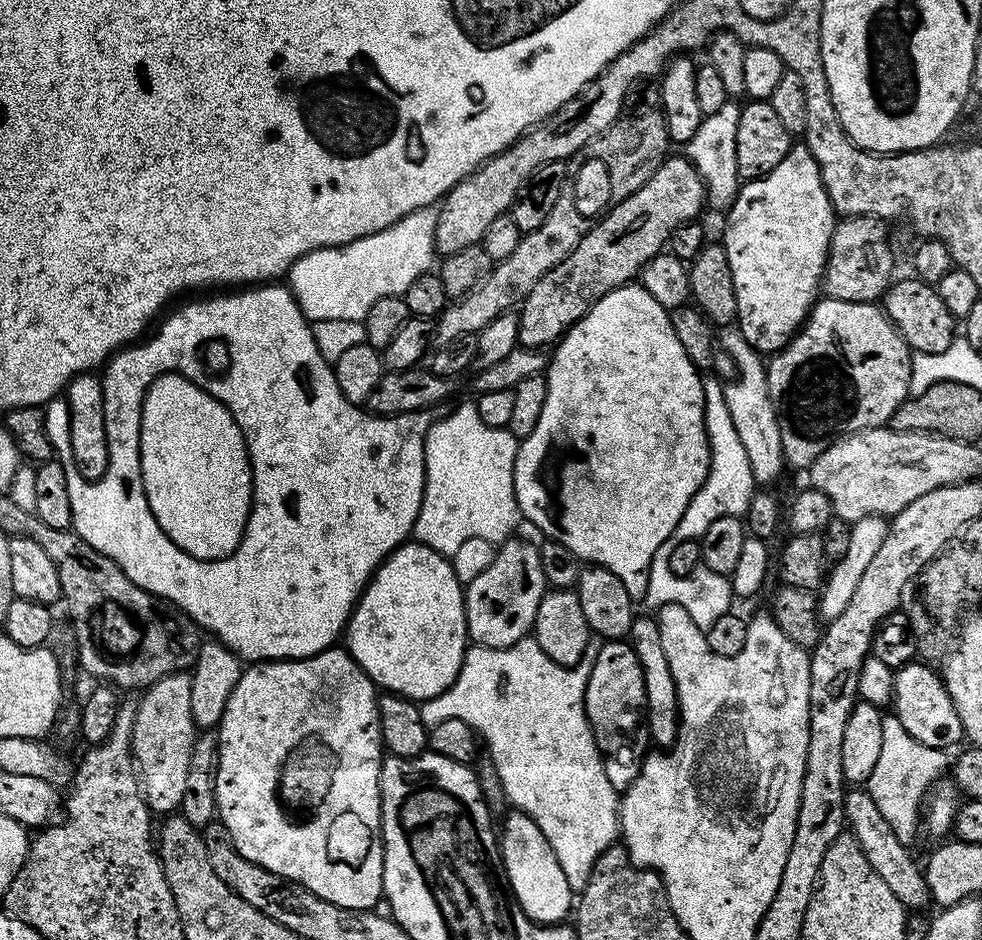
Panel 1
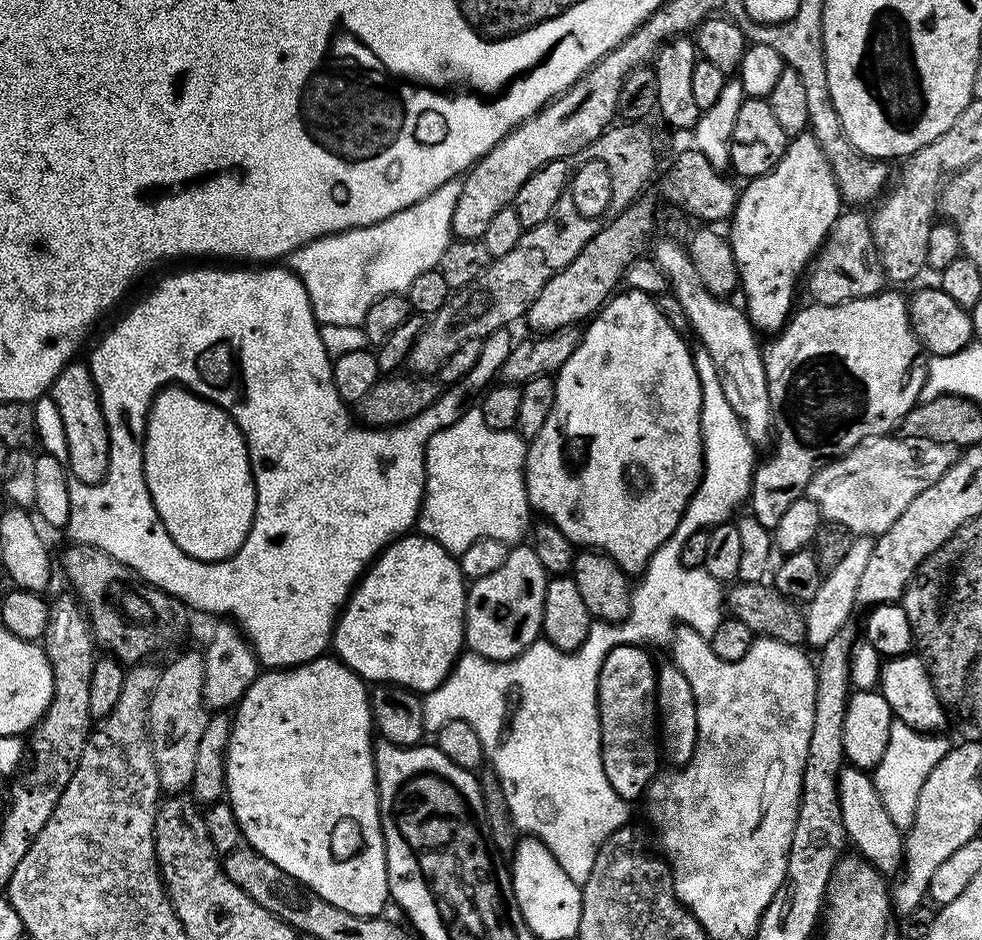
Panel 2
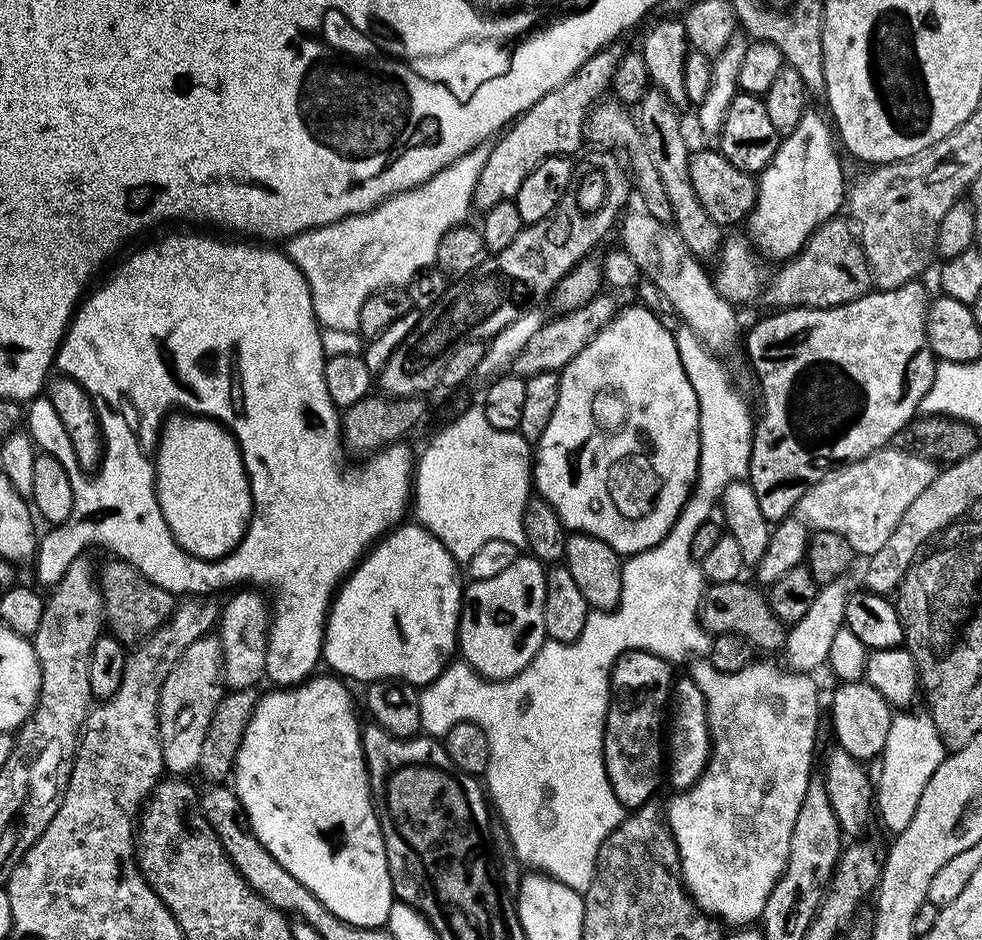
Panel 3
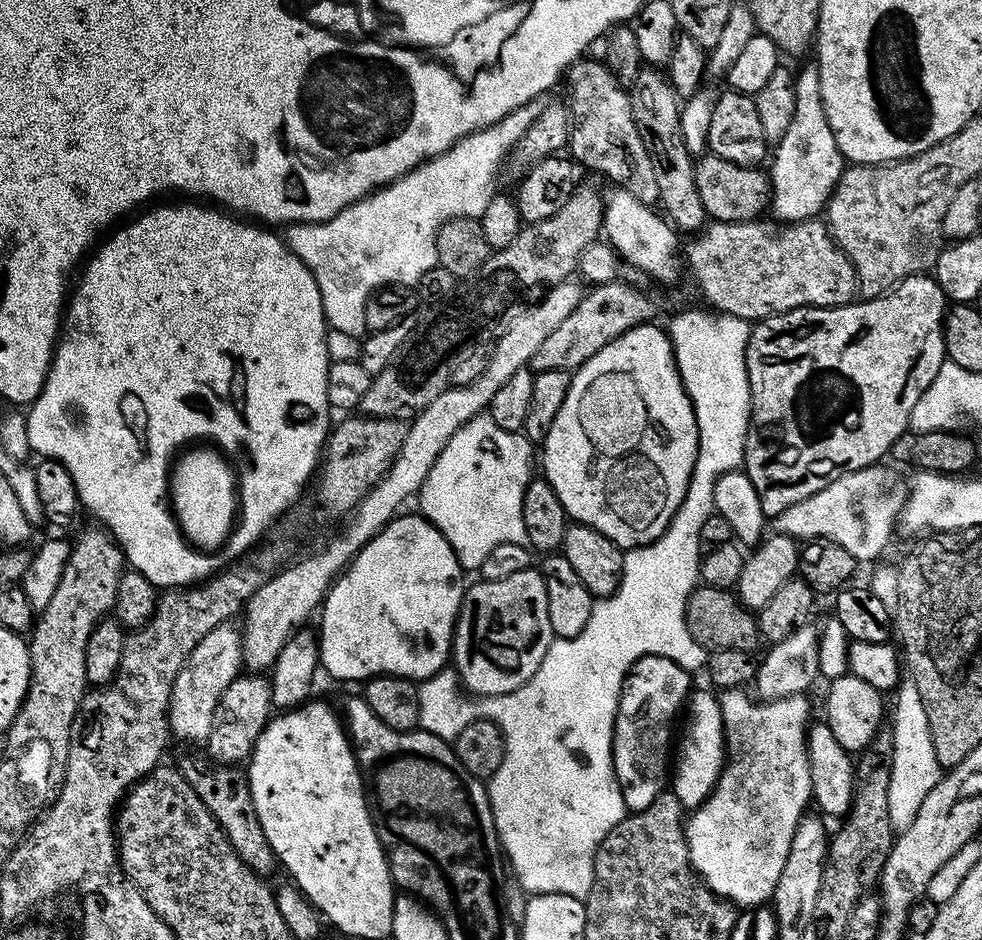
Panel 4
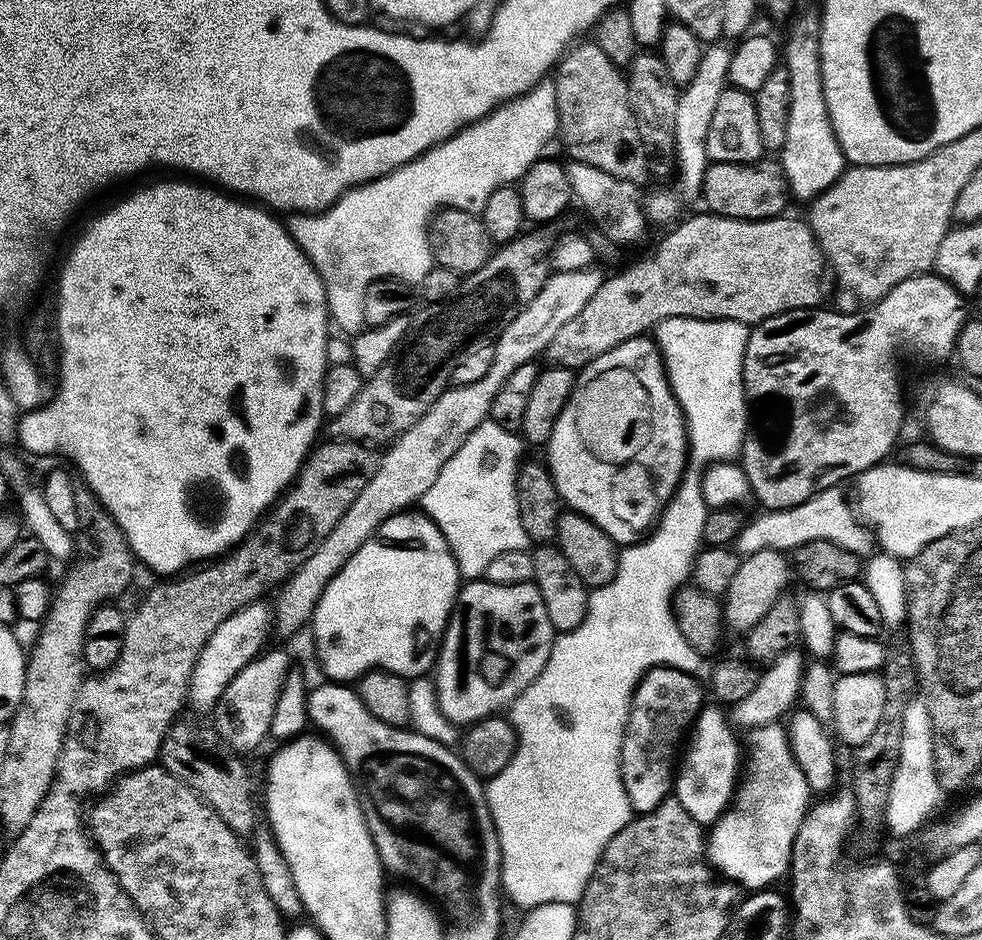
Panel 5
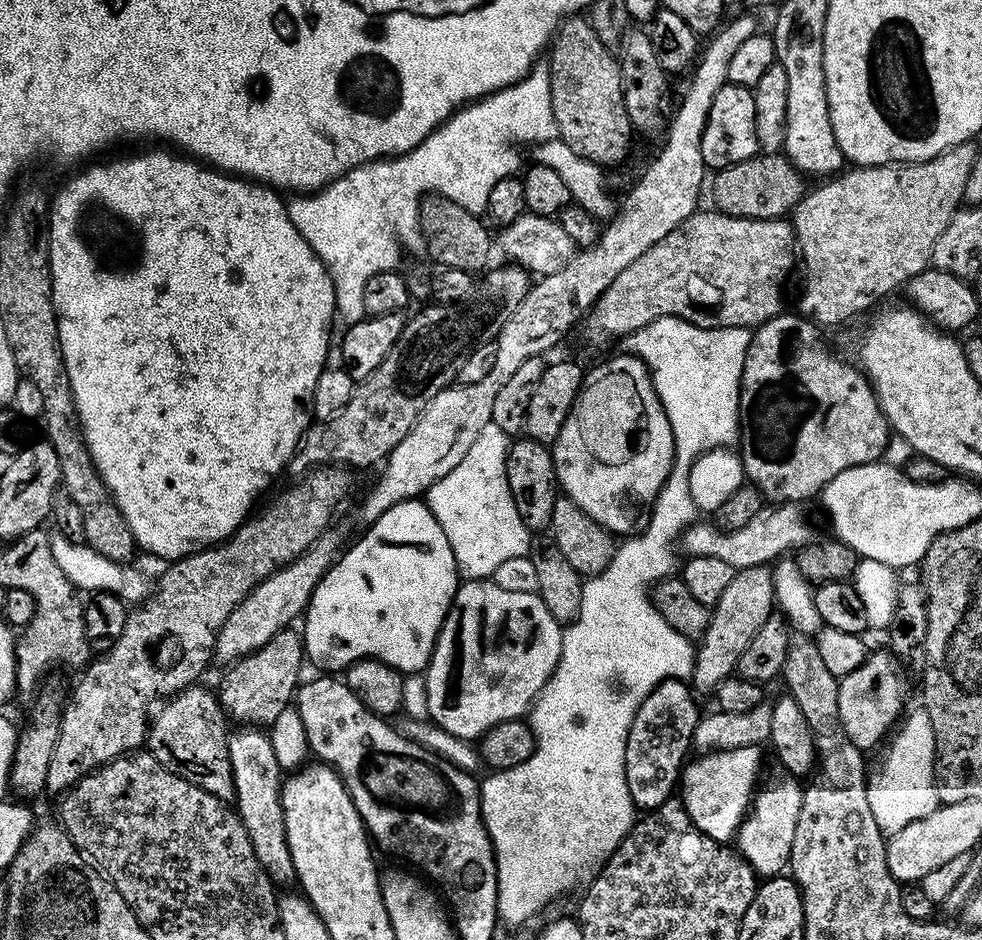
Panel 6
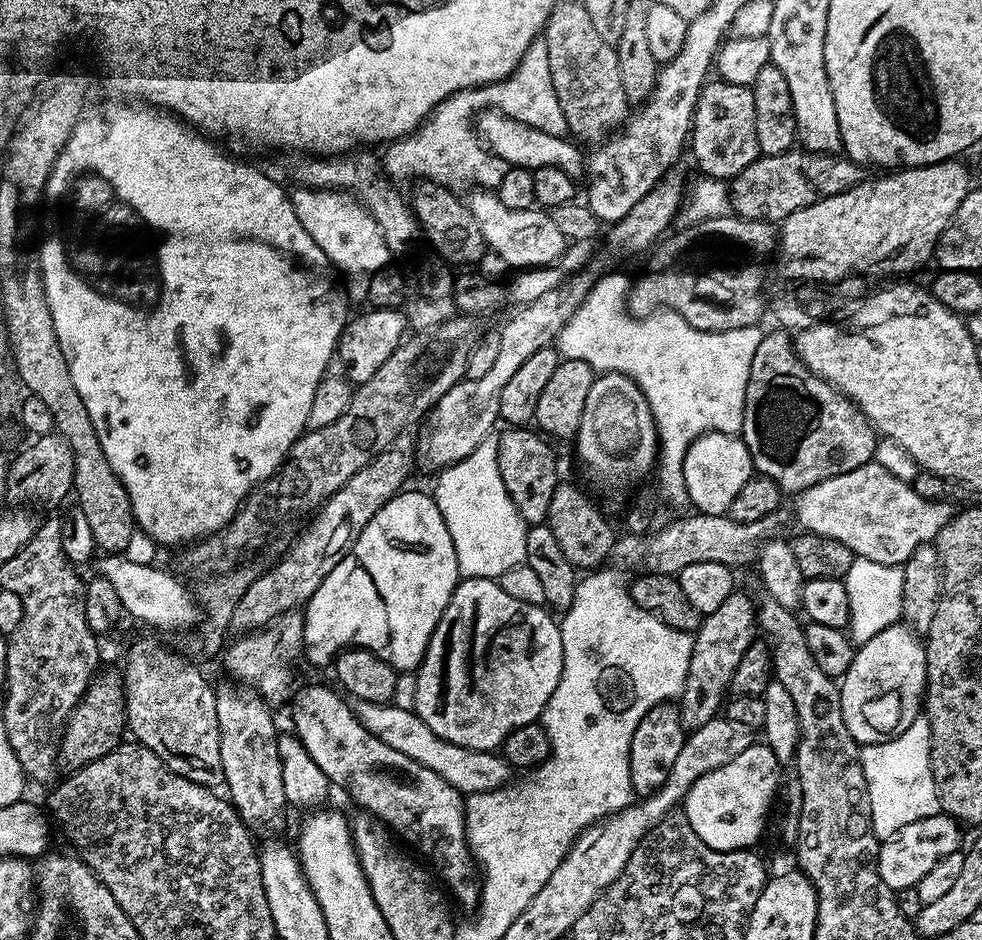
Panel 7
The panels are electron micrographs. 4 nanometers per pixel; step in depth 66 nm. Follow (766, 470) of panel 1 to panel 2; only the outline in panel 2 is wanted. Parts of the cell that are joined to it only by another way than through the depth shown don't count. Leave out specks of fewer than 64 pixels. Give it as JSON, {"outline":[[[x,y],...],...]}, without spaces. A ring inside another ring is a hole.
{"outline":[[[661,238],[656,244],[656,249],[650,252],[651,259],[656,261],[656,265],[664,272],[670,285],[670,292],[676,296],[686,312],[686,318],[689,319],[689,326],[693,333],[700,339],[699,347],[710,354],[710,358],[716,363],[719,369],[720,385],[722,394],[726,394],[726,402],[730,402],[730,410],[738,418],[746,438],[753,446],[760,444],[767,445],[773,439],[772,430],[772,407],[770,406],[770,390],[766,382],[766,370],[764,369],[764,354],[761,341],[756,341],[758,337],[757,329],[752,327],[748,321],[748,313],[743,307],[735,308],[732,302],[727,299],[710,294],[706,286],[702,286],[702,278],[698,278],[698,270],[694,270],[694,262],[688,257],[687,247],[683,243]]]}

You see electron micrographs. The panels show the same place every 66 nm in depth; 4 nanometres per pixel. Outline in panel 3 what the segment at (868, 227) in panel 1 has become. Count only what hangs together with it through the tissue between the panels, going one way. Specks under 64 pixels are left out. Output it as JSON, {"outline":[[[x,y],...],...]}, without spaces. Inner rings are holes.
{"outline":[[[833,218],[820,224],[805,242],[802,250],[783,261],[768,276],[769,265],[754,251],[743,235],[732,236],[720,245],[715,261],[714,283],[734,306],[764,300],[776,310],[786,308],[833,308],[867,296],[873,287],[872,271],[866,262],[860,241],[847,219]]]}

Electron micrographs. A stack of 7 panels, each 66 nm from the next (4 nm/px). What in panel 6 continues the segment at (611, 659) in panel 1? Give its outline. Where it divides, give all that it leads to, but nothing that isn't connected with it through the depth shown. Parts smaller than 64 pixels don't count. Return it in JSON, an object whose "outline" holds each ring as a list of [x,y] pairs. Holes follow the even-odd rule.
{"outline":[[[663,680],[654,686],[654,690],[650,690],[650,694],[646,694],[642,706],[638,706],[638,714],[634,714],[634,722],[626,738],[626,790],[630,790],[630,798],[637,809],[651,810],[673,799],[682,769],[689,759],[688,748],[690,752],[693,747],[692,735],[702,715],[702,709],[696,705],[695,698],[693,689],[685,681]]]}

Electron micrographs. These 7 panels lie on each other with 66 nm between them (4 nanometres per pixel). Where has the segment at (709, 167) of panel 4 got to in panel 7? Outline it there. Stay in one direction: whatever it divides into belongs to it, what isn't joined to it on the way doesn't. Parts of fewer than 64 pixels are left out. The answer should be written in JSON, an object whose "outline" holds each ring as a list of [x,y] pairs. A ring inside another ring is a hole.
{"outline":[[[793,150],[781,156],[757,156],[746,170],[732,177],[728,184],[730,208],[743,220],[767,220],[769,224],[779,225],[794,210],[802,210],[822,198],[842,194],[865,179],[866,172],[855,160],[844,154],[809,152]]]}

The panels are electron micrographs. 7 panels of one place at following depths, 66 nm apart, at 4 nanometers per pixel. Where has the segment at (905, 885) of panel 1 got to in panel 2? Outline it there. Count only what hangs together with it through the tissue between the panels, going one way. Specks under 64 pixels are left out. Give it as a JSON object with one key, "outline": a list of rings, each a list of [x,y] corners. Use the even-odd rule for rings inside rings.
{"outline":[[[845,766],[836,777],[838,788],[838,806],[842,810],[842,826],[849,845],[863,856],[877,872],[896,874],[901,871],[904,862],[905,833],[886,814],[882,798],[876,789],[875,779],[865,769]]]}

